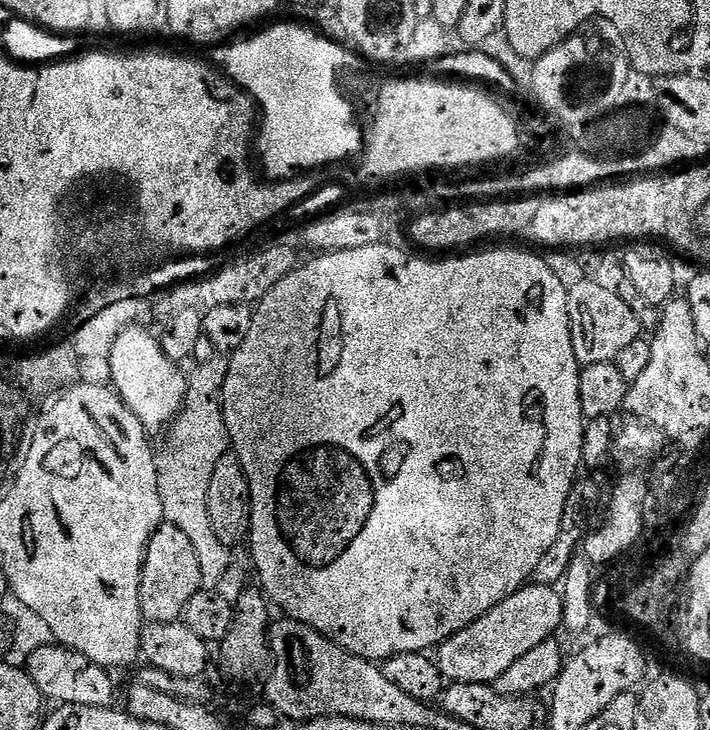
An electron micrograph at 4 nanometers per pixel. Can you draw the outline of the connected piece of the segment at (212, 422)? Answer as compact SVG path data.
M213 355L213 360L208 360L196 373L191 373L188 381L188 395L184 397L184 406L175 420L168 425L163 433L164 441L158 444L156 452L156 469L158 470L158 494L162 498L162 510L167 523L178 526L186 538L190 538L190 546L198 554L198 566L202 570L201 585L208 590L216 590L221 586L228 567L232 564L229 545L218 542L214 534L214 526L210 526L210 510L208 509L208 491L210 478L214 478L214 466L222 457L229 455L230 441L226 422L224 421L224 383L228 373L228 360L223 355Z

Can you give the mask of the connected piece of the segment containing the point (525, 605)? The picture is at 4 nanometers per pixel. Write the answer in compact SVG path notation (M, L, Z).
M529 583L519 592L506 597L485 616L478 617L469 628L463 628L456 636L439 645L438 663L440 675L445 681L493 685L518 658L553 639L551 636L556 628L558 632L563 622L563 598L550 585L536 583Z

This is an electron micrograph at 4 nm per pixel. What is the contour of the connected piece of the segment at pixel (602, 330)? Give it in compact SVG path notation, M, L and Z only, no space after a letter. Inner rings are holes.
M591 278L580 280L568 288L568 313L572 327L574 358L580 365L611 364L619 361L620 355L641 339L642 329L634 310L606 286Z

